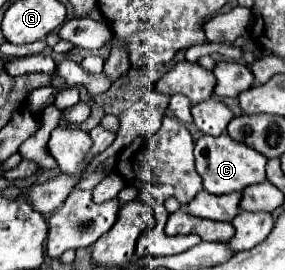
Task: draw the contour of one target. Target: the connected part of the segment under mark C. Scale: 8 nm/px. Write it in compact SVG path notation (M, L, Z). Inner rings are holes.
M226 132L218 138L202 136L194 142L194 156L196 156L196 172L202 176L202 186L206 192L222 196L230 192L240 192L246 186L260 184L266 180L266 158L256 152L254 148L232 140Z

